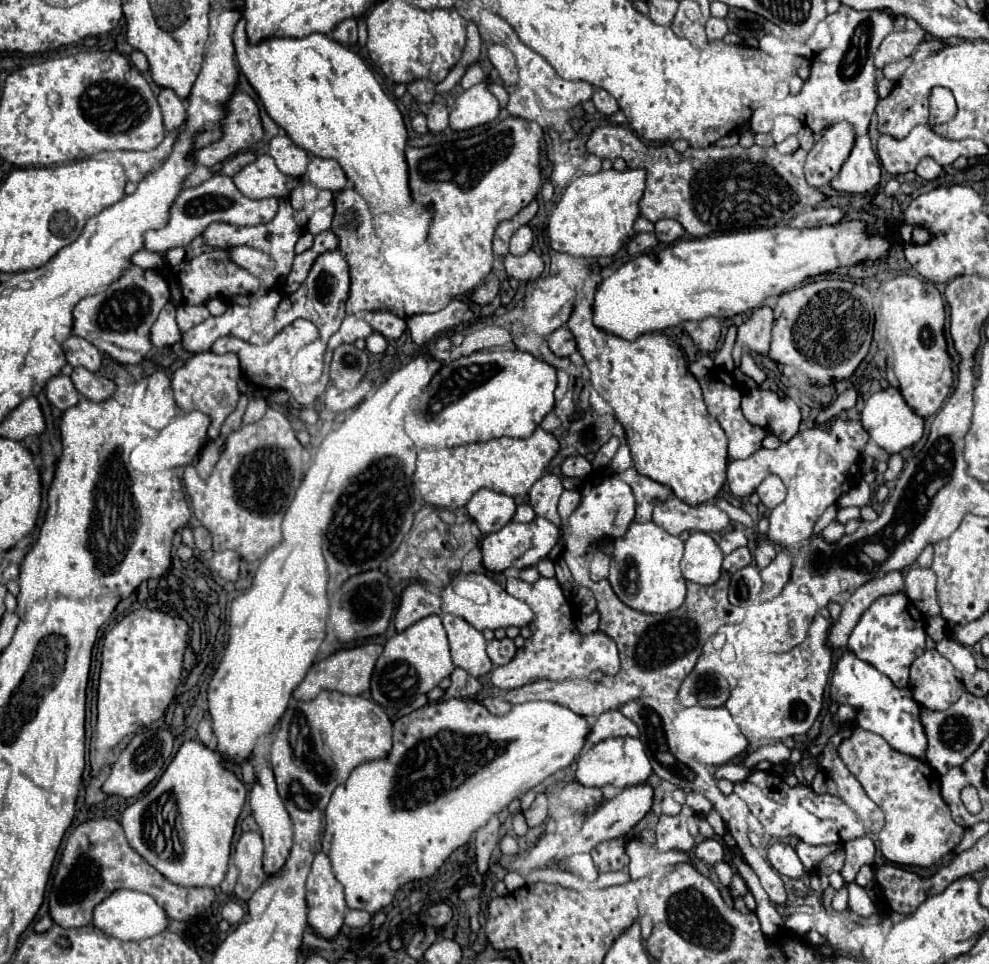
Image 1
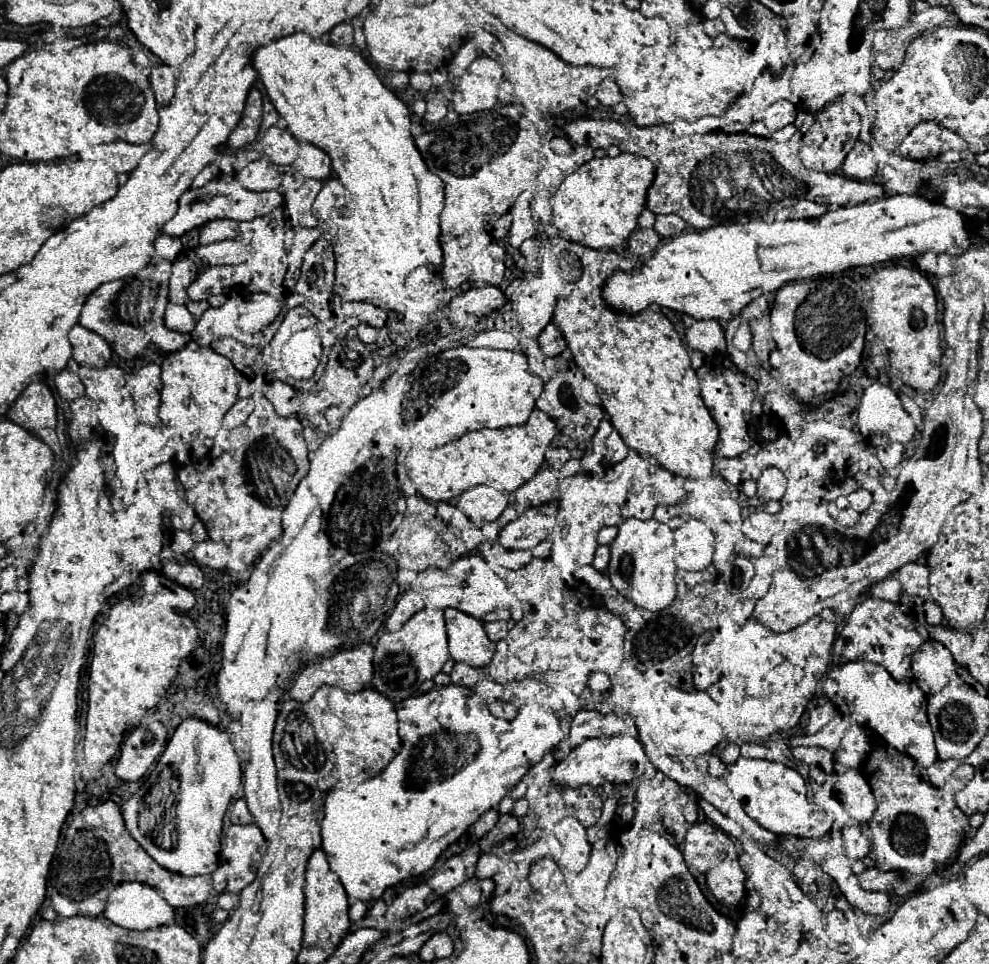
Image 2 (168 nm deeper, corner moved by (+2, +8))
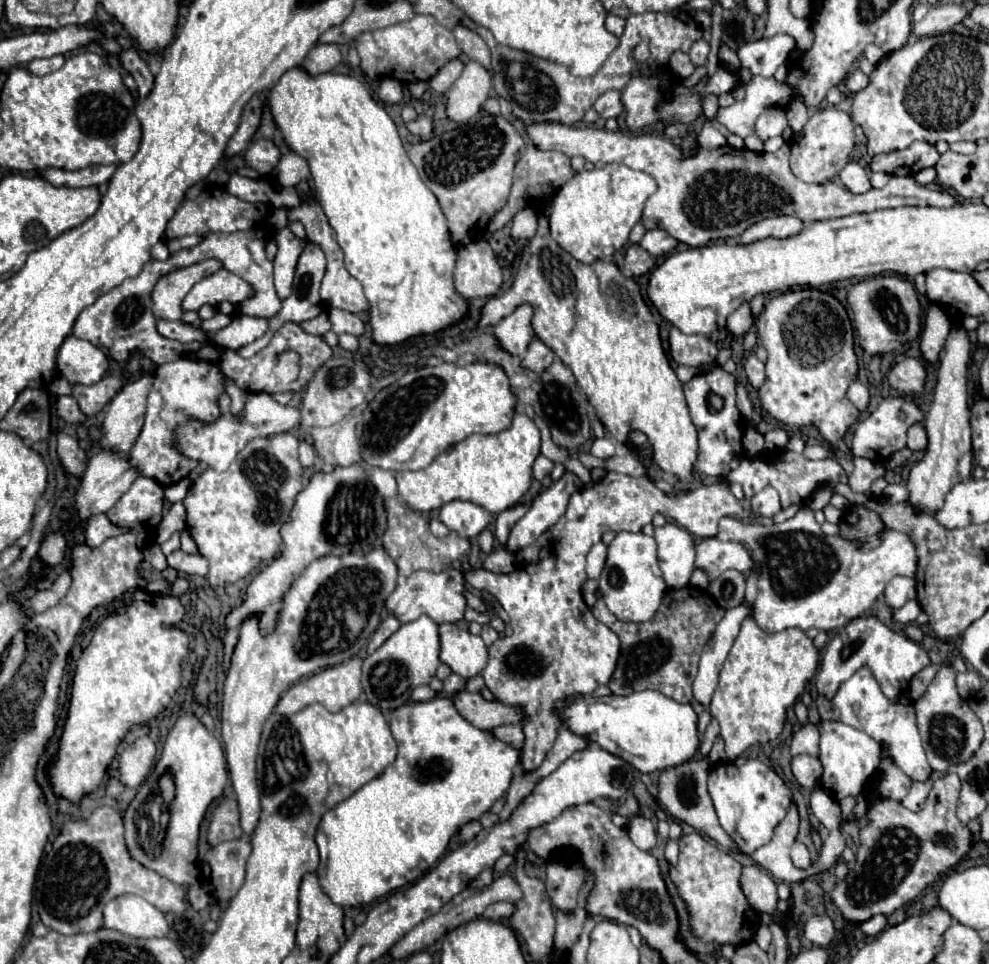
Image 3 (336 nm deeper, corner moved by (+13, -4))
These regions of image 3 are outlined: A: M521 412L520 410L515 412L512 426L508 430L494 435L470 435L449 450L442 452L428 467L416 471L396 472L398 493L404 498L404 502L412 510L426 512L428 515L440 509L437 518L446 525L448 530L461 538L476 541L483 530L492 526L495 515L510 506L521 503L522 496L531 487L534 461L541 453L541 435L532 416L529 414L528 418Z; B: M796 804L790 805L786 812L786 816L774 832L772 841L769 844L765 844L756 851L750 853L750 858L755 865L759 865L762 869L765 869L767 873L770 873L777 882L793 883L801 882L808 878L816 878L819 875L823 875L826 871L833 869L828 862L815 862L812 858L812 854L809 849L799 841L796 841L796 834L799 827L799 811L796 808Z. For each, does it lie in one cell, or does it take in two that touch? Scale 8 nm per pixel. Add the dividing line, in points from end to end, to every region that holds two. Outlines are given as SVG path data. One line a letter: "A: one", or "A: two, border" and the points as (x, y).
A: two, border (439, 508), (444, 503), (453, 499), (461, 499), (477, 503), (494, 515)
B: two, border (795, 841), (790, 847), (791, 861), (797, 867), (805, 868), (812, 859)

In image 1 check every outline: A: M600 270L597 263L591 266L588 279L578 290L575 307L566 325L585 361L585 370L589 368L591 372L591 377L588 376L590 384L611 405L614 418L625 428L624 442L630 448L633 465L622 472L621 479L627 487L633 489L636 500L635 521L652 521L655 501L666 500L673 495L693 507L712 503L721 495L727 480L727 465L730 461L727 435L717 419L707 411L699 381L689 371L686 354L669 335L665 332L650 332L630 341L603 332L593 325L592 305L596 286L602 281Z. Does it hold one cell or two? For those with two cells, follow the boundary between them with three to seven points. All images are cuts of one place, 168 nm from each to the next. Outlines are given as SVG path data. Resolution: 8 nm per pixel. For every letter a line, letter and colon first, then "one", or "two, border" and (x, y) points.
A: two, border (633, 464), (640, 473), (663, 484), (673, 494)

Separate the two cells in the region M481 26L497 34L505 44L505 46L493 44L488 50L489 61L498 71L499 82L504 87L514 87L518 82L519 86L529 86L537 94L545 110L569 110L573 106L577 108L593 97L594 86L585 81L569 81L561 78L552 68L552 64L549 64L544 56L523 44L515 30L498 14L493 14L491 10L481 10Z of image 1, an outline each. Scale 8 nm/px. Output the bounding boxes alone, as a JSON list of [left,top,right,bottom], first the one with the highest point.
[[481,10,594,110],[489,44,518,87]]

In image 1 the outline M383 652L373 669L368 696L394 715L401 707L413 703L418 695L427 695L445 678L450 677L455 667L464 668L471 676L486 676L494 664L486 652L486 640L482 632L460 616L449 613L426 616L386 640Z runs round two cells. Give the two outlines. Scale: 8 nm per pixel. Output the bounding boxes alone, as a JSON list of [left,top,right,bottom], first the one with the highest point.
[[440,613,494,676],[368,615,455,715]]

